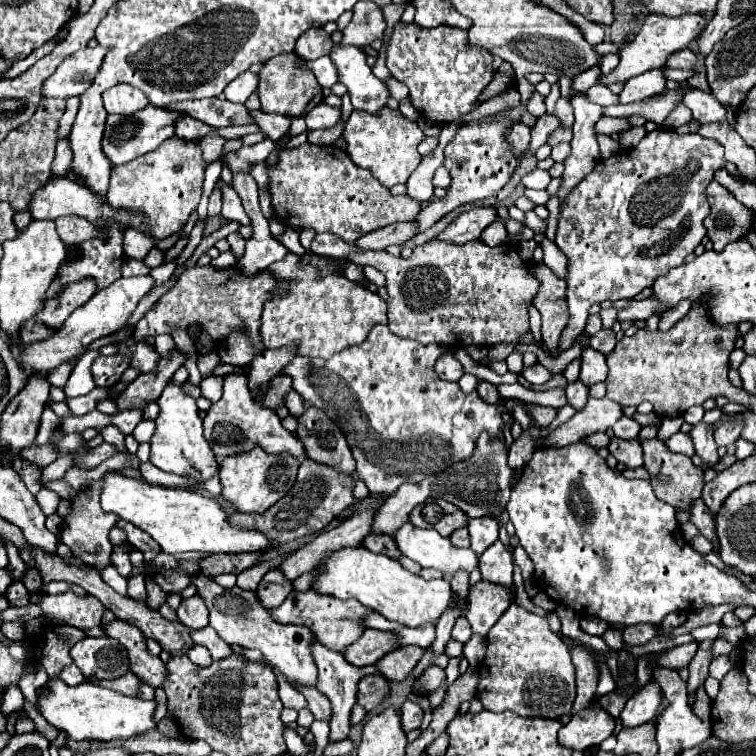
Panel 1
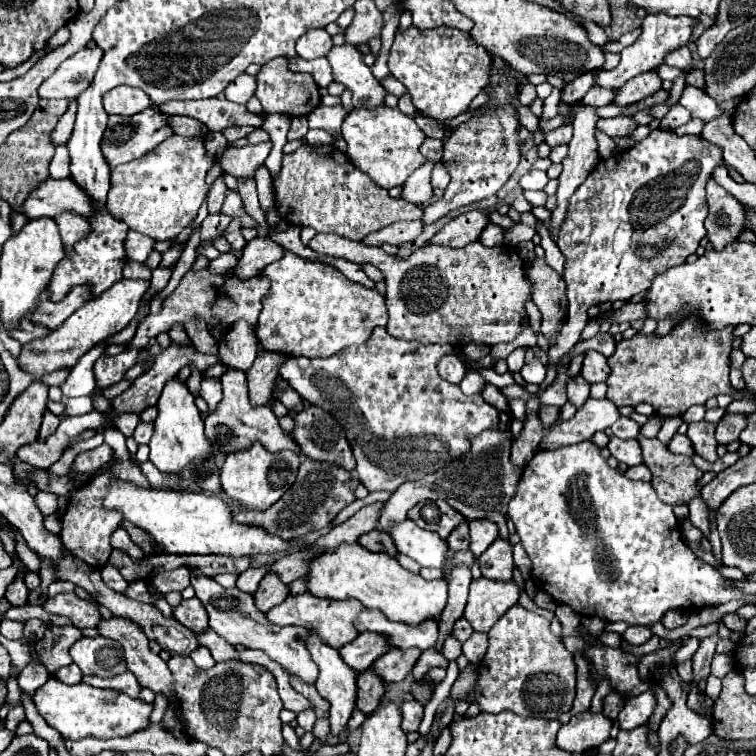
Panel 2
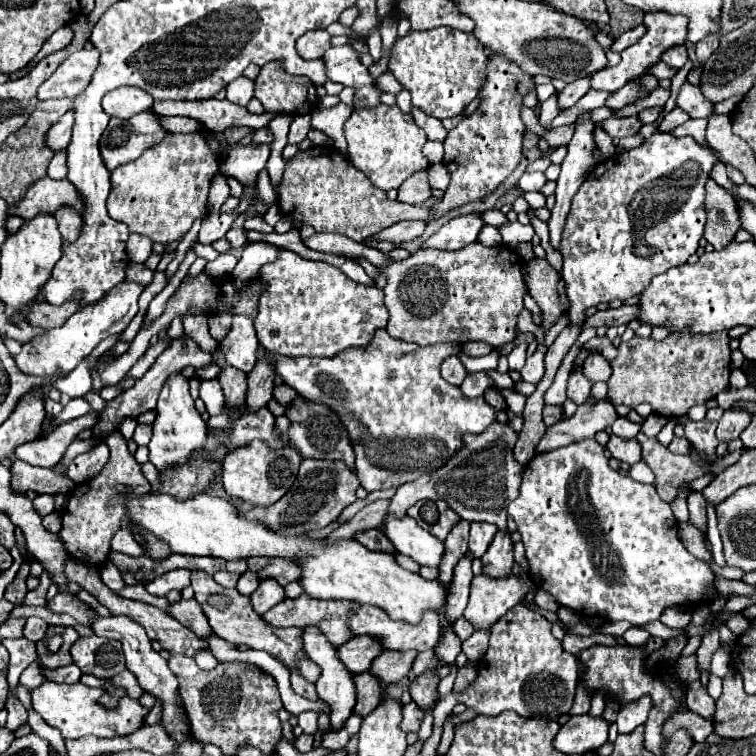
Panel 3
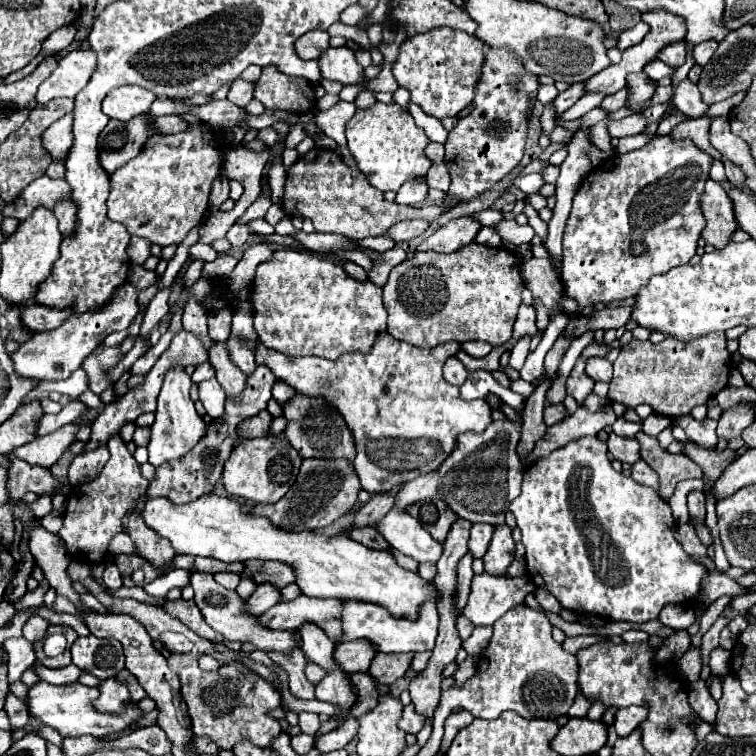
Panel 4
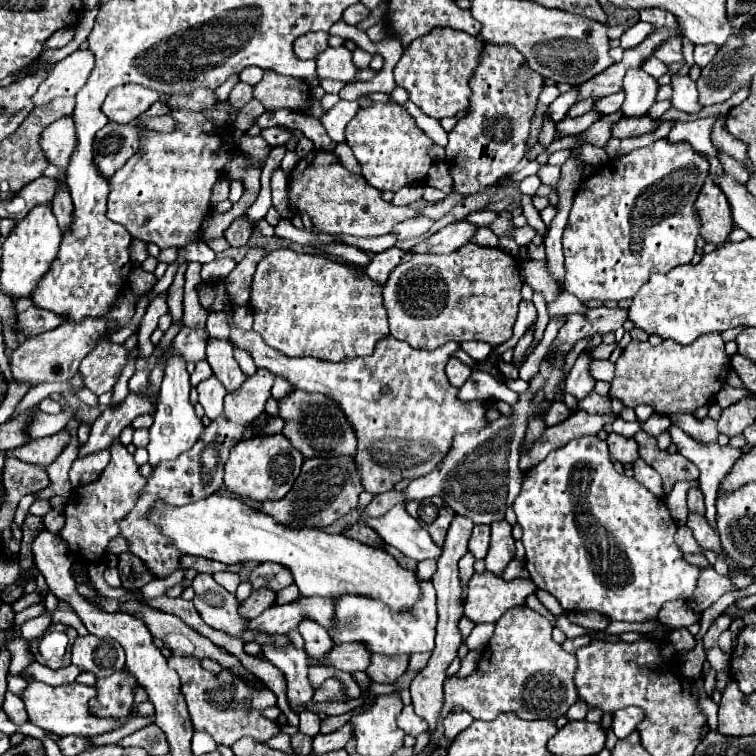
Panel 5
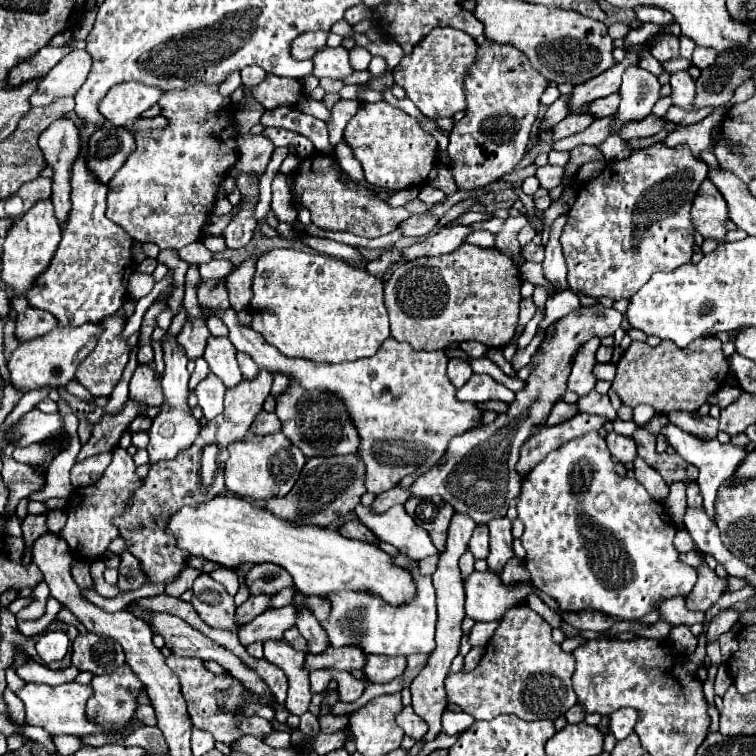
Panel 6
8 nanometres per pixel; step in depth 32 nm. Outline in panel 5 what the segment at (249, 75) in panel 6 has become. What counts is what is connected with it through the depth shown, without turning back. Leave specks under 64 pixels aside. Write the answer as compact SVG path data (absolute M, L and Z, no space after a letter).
M251 66L244 69L239 77L240 80L246 82L247 84L254 86L256 85L263 77L263 69L258 66Z

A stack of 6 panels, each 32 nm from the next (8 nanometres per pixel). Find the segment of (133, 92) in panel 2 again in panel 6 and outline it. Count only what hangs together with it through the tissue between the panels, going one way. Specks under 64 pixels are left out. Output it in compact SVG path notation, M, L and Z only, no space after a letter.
M122 82L108 90L108 94L98 104L98 112L114 126L124 126L136 120L144 110L154 106L162 90L142 82Z

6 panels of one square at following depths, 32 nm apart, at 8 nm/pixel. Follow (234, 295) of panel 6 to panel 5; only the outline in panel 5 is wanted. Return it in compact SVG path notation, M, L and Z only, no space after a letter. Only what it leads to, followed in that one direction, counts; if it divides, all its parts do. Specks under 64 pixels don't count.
M252 248L248 250L246 258L236 264L236 268L228 274L228 278L224 280L226 282L226 290L228 290L228 296L230 296L230 302L234 308L240 308L240 306L248 306L250 302L250 286L252 286L252 276L256 272L256 264L260 262L260 256L266 256L264 250L260 248Z

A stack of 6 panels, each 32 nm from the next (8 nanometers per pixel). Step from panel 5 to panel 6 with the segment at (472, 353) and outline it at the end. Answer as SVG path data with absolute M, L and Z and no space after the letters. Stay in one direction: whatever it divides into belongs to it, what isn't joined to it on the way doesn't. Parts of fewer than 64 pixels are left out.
M462 342L460 348L462 348L468 356L472 356L472 358L482 358L482 356L486 354L486 350L488 350L488 346L484 346L484 344L480 344L480 342Z

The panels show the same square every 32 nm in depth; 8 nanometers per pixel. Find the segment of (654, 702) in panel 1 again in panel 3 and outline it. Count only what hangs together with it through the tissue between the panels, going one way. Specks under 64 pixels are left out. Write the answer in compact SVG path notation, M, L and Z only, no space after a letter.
M648 696L642 698L642 700L636 702L636 704L622 706L620 712L618 712L618 718L616 718L618 732L620 732L620 734L628 734L628 732L632 732L634 728L642 726L644 720L648 718L650 708L652 708L652 702L648 700Z

